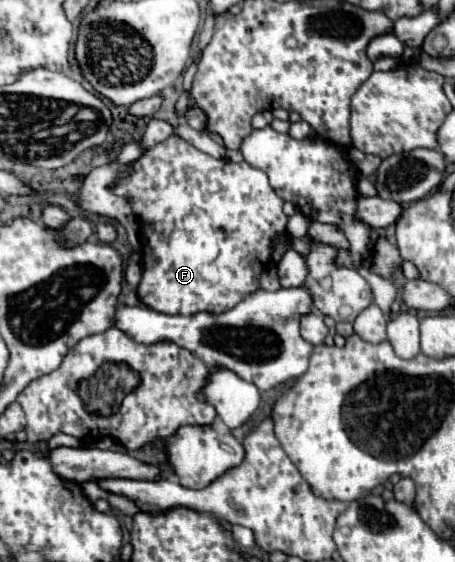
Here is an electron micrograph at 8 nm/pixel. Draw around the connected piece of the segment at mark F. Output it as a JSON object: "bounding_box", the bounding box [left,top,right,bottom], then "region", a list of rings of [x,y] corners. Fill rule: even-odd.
{"bounding_box":[113,136,287,314],"region":[[[169,136],[165,142],[147,150],[135,162],[135,174],[119,180],[113,192],[131,198],[139,218],[139,232],[143,236],[141,260],[145,264],[139,298],[149,308],[163,314],[221,314],[231,310],[259,288],[257,278],[273,252],[271,238],[285,232],[287,226],[283,200],[273,192],[263,170],[247,162],[235,164],[231,160],[217,160],[179,136]]]}

